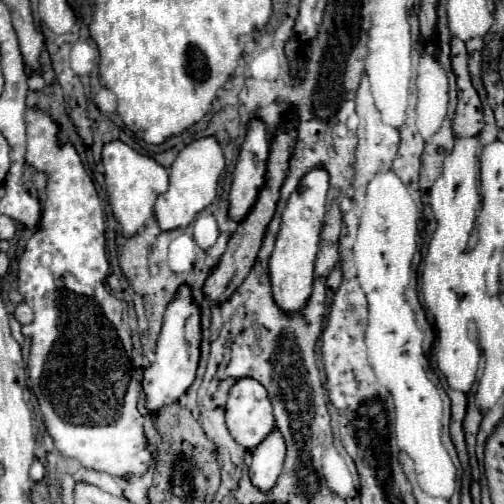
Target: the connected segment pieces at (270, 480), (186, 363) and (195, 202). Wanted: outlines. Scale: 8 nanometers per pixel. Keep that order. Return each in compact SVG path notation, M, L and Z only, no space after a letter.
M273 430L255 450L251 464L251 484L261 492L269 492L277 482L285 458L285 440Z
M181 286L177 290L175 300L167 306L163 328L157 340L155 350L155 364L151 364L141 380L143 392L145 392L145 406L151 414L161 410L167 404L177 402L187 388L195 380L197 364L199 364L199 344L201 344L201 322L199 322L199 308L191 298L189 286Z
M213 136L201 138L185 146L173 166L169 168L169 190L161 194L155 202L155 218L157 224L163 230L177 230L177 228L187 228L195 216L205 210L217 196L217 184L219 176L225 168L225 158L221 152L221 146Z

